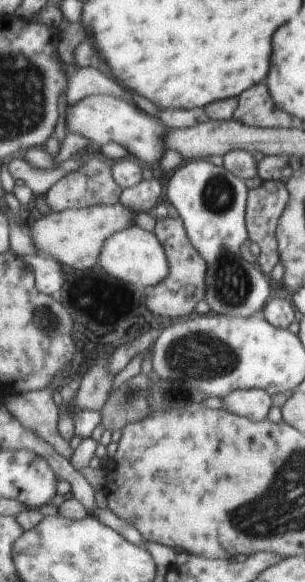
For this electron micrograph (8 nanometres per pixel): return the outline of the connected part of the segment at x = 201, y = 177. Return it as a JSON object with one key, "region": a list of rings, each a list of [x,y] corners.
{"region":[[[194,159],[178,167],[166,186],[166,196],[170,204],[176,208],[178,216],[182,219],[186,234],[199,255],[207,262],[205,276],[205,298],[210,312],[217,315],[233,317],[247,317],[255,315],[270,298],[269,276],[266,276],[258,262],[248,263],[240,256],[240,246],[249,243],[250,238],[246,226],[247,192],[249,189],[244,181],[234,176],[222,165],[214,165],[208,159]]]}

